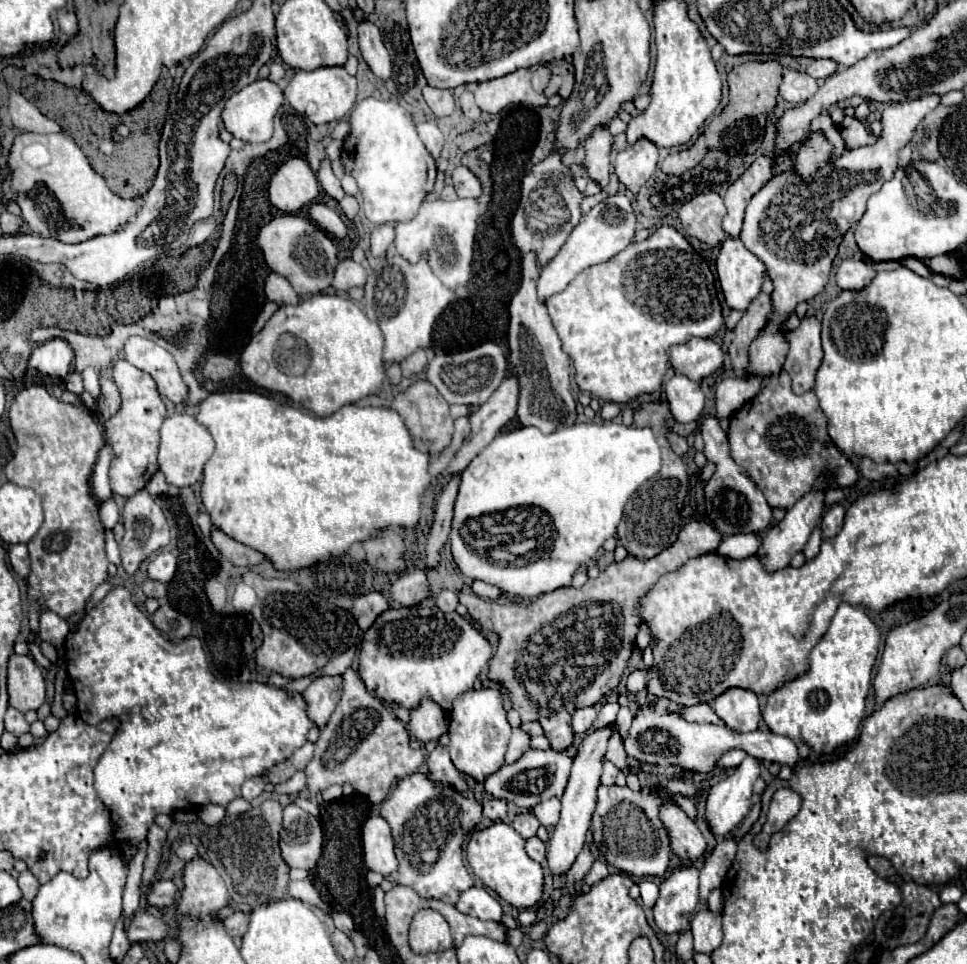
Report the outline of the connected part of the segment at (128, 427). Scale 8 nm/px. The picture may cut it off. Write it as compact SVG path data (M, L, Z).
M128 361L114 363L114 381L122 395L120 411L104 423L104 437L114 445L114 461L110 463L110 487L112 493L130 497L138 489L146 487L150 477L158 471L158 445L160 445L160 425L166 419L166 405L156 389L154 379L130 365Z

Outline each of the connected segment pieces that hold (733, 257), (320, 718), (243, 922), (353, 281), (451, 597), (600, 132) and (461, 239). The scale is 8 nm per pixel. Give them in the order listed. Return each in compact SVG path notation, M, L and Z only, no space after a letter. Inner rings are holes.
M728 237L716 259L718 279L730 309L746 309L750 301L762 291L766 267L748 251L740 239Z
M322 675L306 687L304 699L308 703L308 717L318 727L324 727L328 723L332 711L338 705L340 693L342 693L342 677L340 675L336 675L336 677Z
M236 911L234 915L230 915L226 921L226 931L232 935L232 937L242 937L248 929L248 913L242 913L242 911Z
M344 259L336 267L332 287L336 291L348 291L350 287L362 287L366 283L366 277L368 277L368 273L360 263L356 263L352 259Z
M444 589L436 595L436 605L442 609L442 611L454 611L458 607L458 595L450 589Z
M606 125L594 127L594 131L582 141L586 149L586 169L588 175L600 183L608 185L610 175L610 153L612 153L612 135Z
M478 199L456 201L424 201L420 213L408 221L396 225L396 251L408 261L418 261L422 251L428 251L430 267L450 289L456 289L470 279L470 265L474 255L474 237L478 227Z

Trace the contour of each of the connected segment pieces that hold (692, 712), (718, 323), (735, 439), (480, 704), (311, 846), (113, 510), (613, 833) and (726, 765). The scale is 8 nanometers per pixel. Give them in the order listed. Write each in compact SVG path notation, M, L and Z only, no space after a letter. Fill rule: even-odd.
M700 701L698 705L680 705L680 715L690 723L716 723L726 727L726 723L714 713L708 701Z
M672 225L656 227L648 239L632 243L610 261L578 273L564 291L548 299L548 313L558 329L564 353L572 359L574 381L580 391L612 403L630 403L638 395L656 393L662 385L660 363L668 359L668 347L688 343L692 337L712 337L724 323L708 263Z
M782 369L778 375L770 377L770 383L754 399L750 399L740 411L730 417L730 455L740 467L750 473L770 507L788 511L802 495L812 491L816 479L820 477L826 477L830 481L842 479L842 487L854 485L854 481L858 479L854 463L842 457L840 451L836 451L826 427L828 419L820 411L814 391L794 395L790 387L790 375ZM748 431L760 435L758 445L756 441L752 441L752 445L746 443Z
M478 689L464 693L454 701L454 711L450 719L450 757L458 771L470 775L478 783L486 775L496 773L504 765L504 753L510 739L510 723L506 721L506 711L502 705L502 695L498 689Z
M288 805L284 809L284 827L280 831L282 857L290 867L314 869L322 855L324 831L316 817L300 809L298 805Z
M108 499L100 505L100 521L106 529L112 529L118 523L118 517L120 513L118 513L118 505L114 499Z
M628 785L618 787L600 787L598 789L598 805L592 815L592 835L594 847L608 861L608 865L624 871L630 877L662 877L670 867L670 837L664 823L658 817L660 805L676 803L672 795L654 789L640 787L632 791Z
M732 749L728 753L724 753L718 761L716 761L716 767L720 769L730 769L730 767L738 767L742 757L746 757L746 753L742 749Z

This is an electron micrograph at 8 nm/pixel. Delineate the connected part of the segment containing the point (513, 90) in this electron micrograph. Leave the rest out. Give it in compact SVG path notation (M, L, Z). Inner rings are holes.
M518 69L504 77L478 83L478 87L474 89L474 97L476 97L476 105L484 113L492 113L492 115L512 103L528 103L540 107L548 103L548 99L542 93L536 93L532 89L528 69Z

